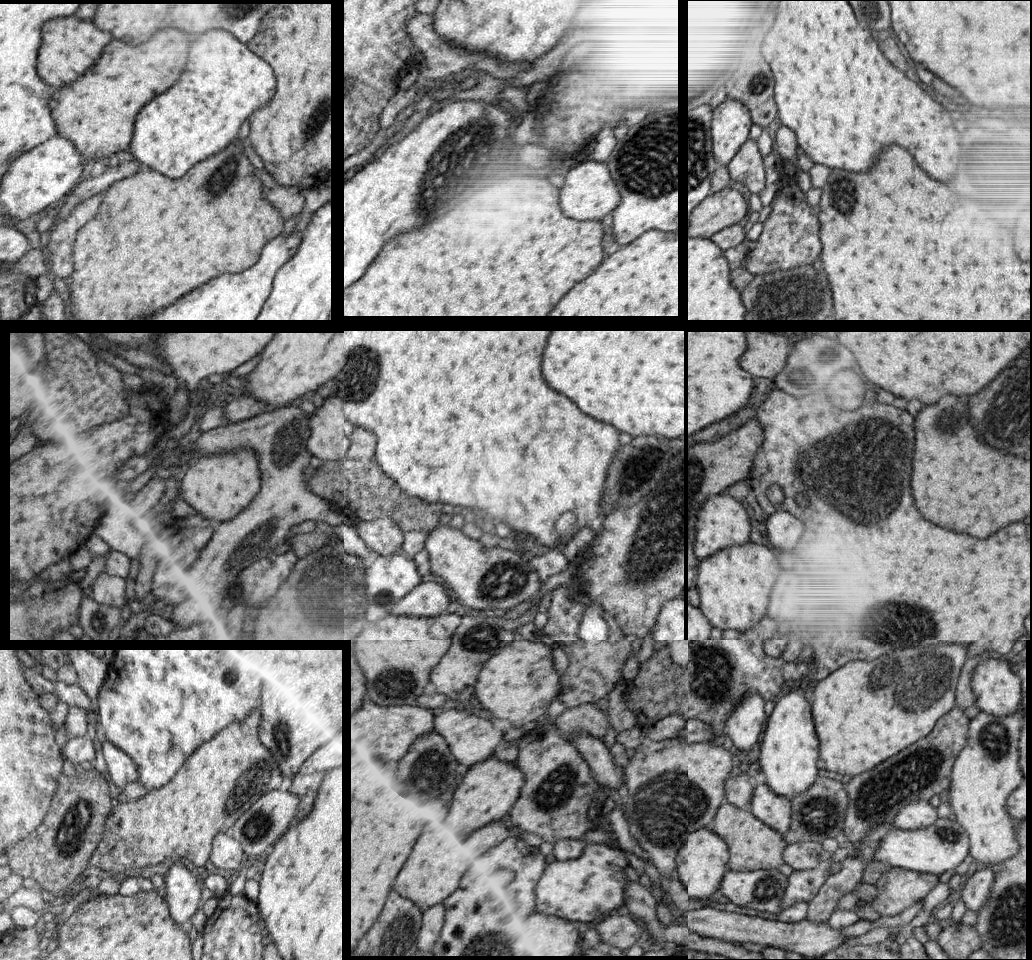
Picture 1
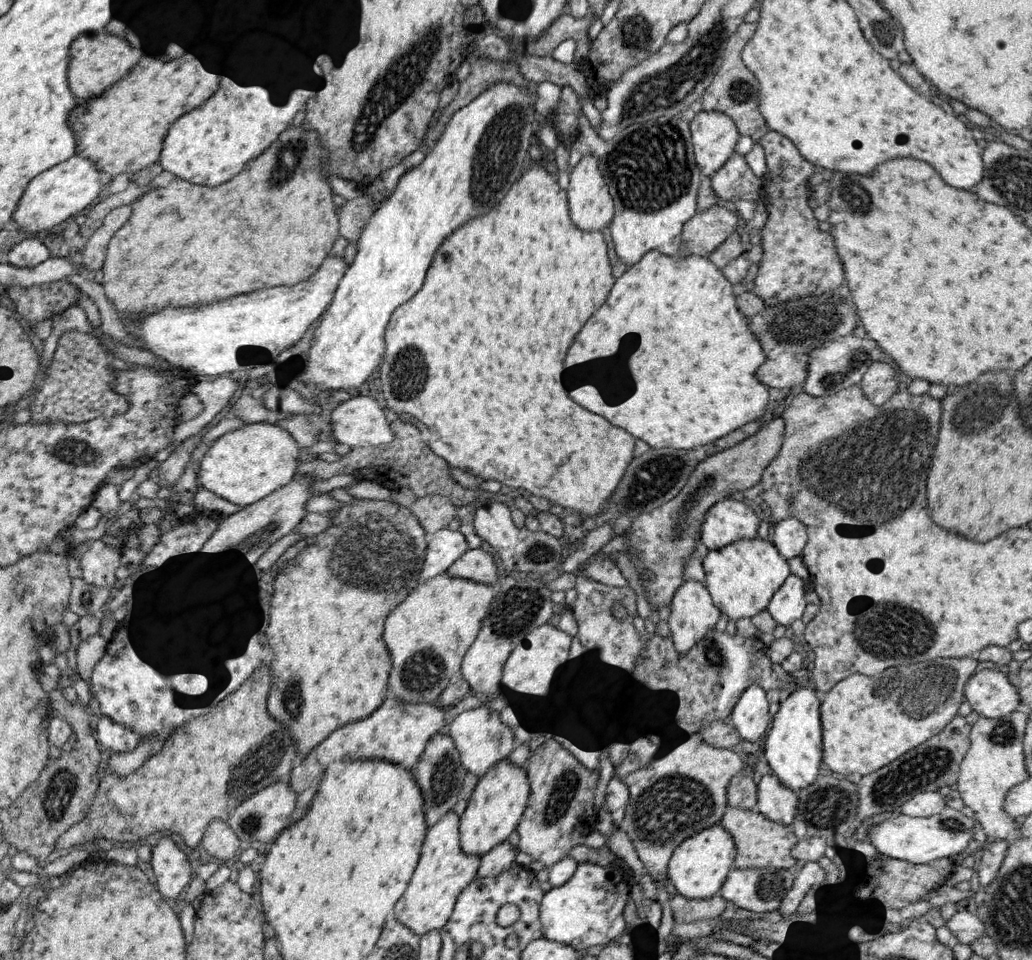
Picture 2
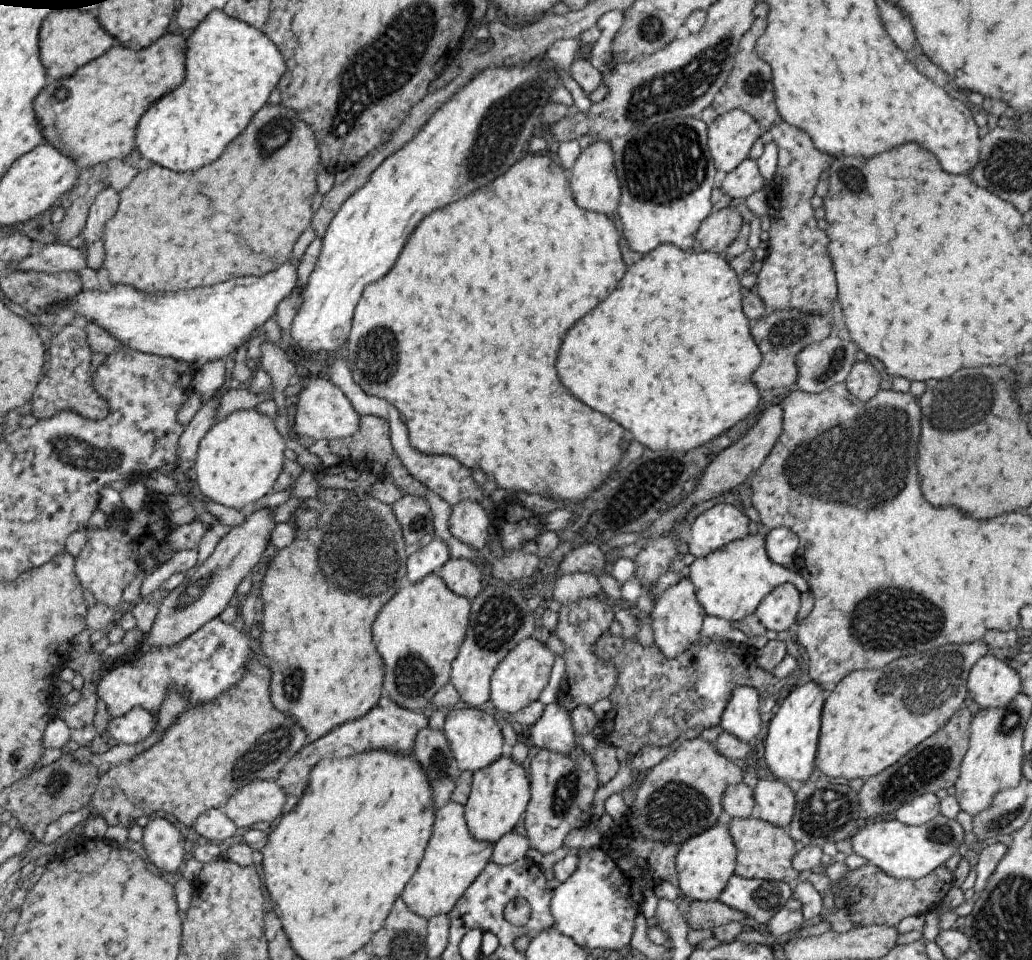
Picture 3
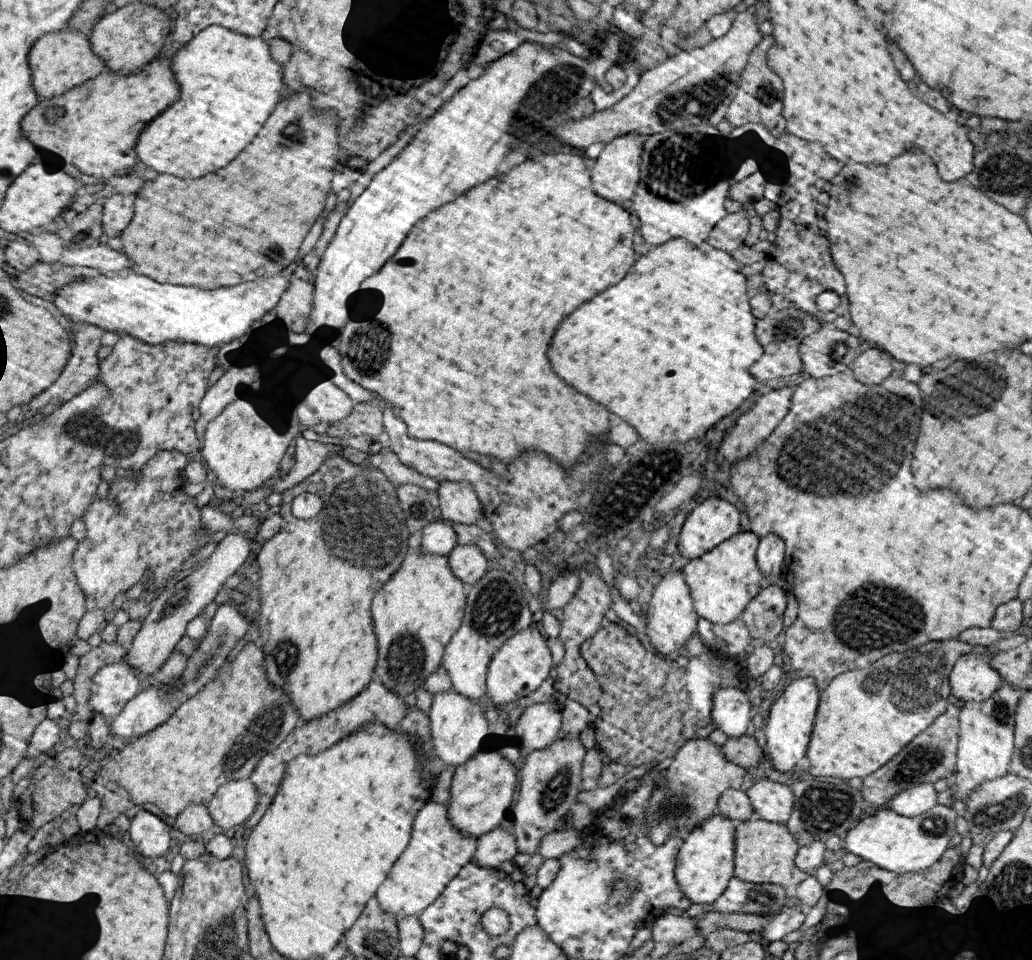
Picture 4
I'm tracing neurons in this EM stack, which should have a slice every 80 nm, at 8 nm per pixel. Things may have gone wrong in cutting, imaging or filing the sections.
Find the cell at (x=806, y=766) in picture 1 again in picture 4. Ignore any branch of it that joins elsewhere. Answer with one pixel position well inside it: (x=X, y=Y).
(x=790, y=723)

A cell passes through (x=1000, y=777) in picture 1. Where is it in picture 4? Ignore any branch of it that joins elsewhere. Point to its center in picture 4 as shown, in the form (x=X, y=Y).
(x=985, y=732)

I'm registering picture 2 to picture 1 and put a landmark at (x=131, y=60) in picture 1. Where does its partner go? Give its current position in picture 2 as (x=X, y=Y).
(x=171, y=74)

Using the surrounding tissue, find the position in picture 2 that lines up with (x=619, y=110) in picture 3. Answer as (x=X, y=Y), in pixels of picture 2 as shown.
(x=611, y=113)

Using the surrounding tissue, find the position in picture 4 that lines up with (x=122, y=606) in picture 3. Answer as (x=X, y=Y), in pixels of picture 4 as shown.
(x=119, y=601)

